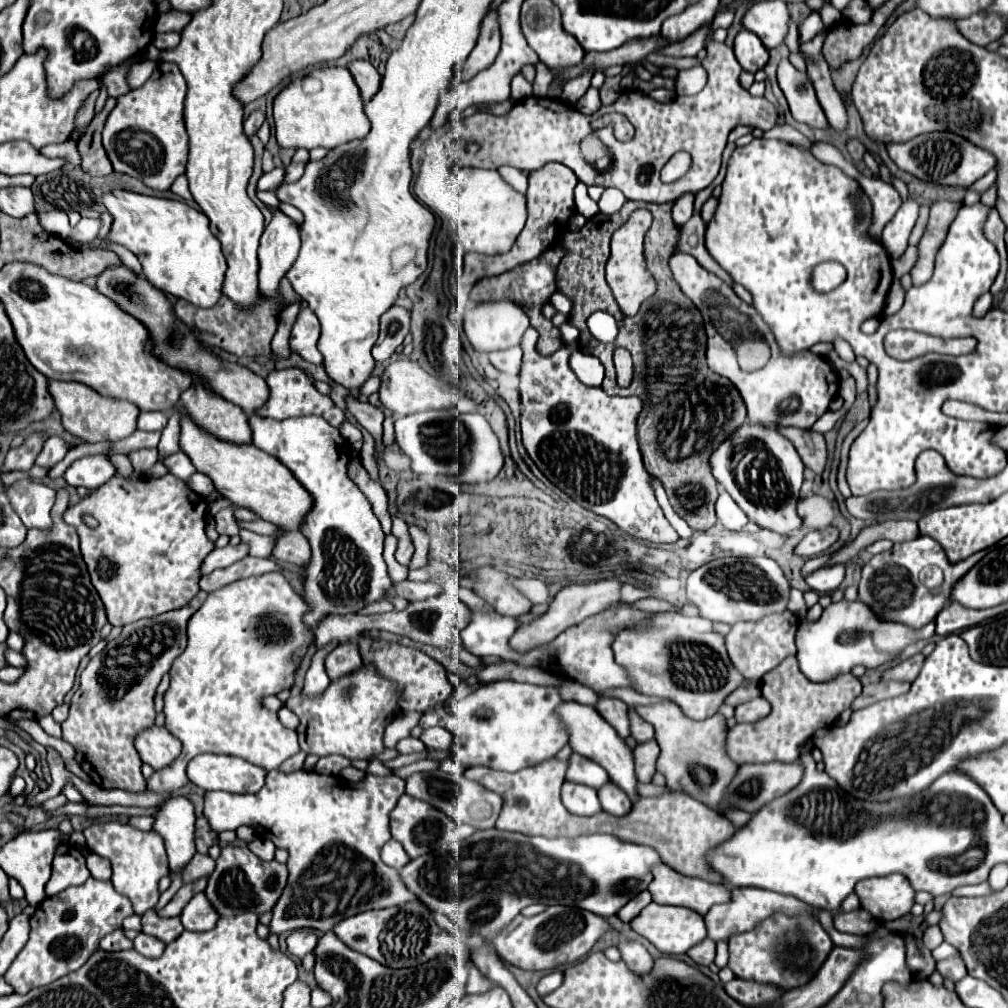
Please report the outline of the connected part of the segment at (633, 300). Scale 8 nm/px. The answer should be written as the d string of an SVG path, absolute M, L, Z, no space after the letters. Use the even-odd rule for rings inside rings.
M635 210L629 216L629 220L619 230L615 230L611 238L611 256L607 262L607 284L625 314L635 314L641 302L653 296L657 290L657 282L647 270L645 254L643 254L643 236L649 230L649 226L651 226L651 212Z

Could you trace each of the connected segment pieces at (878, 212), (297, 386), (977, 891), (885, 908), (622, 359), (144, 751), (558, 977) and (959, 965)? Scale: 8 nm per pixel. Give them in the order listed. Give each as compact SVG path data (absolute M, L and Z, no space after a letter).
M857 174L857 182L861 184L863 192L867 194L867 198L871 200L871 206L873 206L873 216L871 216L871 226L869 226L869 236L875 240L875 242L881 242L881 232L883 232L883 226L893 218L893 214L899 210L899 204L901 204L901 198L899 198L899 192L885 184L883 180L871 176L863 176L863 174Z
M301 368L273 370L267 376L267 386L269 386L269 398L267 398L267 402L259 410L255 410L257 416L265 416L265 418L273 418L273 420L285 420L285 418L295 418L295 416L317 414L317 416L323 416L337 430L347 420L345 414L329 400L329 396L323 396L323 394L319 394L315 390L315 386L311 382L311 376L305 370L301 370Z
M983 882L983 884L979 884L979 886L961 886L961 888L955 888L953 892L951 892L951 896L987 896L987 894L991 894L993 890L989 888L989 884L987 882Z
M889 874L889 876L867 878L867 880L857 882L855 894L859 896L861 908L867 910L867 912L871 912L875 920L879 920L879 922L891 922L891 920L897 920L897 918L901 918L901 916L905 916L905 914L911 912L915 890L911 888L909 880L903 874Z
M617 347L614 351L613 361L618 385L620 387L628 387L633 380L633 361L631 354L626 349Z
M151 726L139 732L135 738L135 748L141 760L153 770L169 766L181 754L181 742L165 726Z
M553 970L551 974L543 976L543 978L539 980L539 984L537 984L537 992L539 992L539 996L545 996L545 994L553 992L555 988L561 986L561 982L563 982L563 972L561 972L561 970Z
M955 954L955 956L951 956L951 958L945 958L945 960L937 962L937 970L941 972L943 978L951 978L953 982L961 980L961 978L967 974L965 964L963 964L963 960L961 960L961 954Z

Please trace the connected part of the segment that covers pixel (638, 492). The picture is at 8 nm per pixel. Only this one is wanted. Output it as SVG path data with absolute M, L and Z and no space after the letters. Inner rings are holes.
M527 330L521 338L523 348L523 364L521 364L521 434L523 446L537 468L567 496L579 502L583 508L609 518L621 530L629 532L635 538L667 544L675 542L679 536L673 526L665 520L665 514L655 498L651 476L643 466L641 452L637 446L637 418L643 410L643 402L637 396L609 396L601 388L591 388L579 382L575 372L569 368L567 352L573 352L573 346L563 346L551 356L541 356L535 350L537 330Z

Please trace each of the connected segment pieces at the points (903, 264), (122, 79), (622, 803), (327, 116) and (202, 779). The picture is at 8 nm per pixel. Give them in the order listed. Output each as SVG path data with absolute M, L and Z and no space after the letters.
M909 246L899 258L891 260L891 270L893 270L893 278L899 280L903 274L907 274L917 262L917 248Z
M127 62L125 66L117 66L117 68L109 70L101 78L101 84L107 88L107 96L119 98L121 94L127 94L127 90L129 90L129 84L127 84L129 70L131 70L131 62Z
M607 782L605 786L601 786L601 790L597 790L597 796L603 810L613 816L625 816L631 810L629 796L613 782Z
M315 68L303 78L289 82L273 100L275 138L281 148L335 148L369 132L359 88L347 68Z
M195 756L187 764L187 776L203 790L253 794L265 784L267 772L237 756Z

